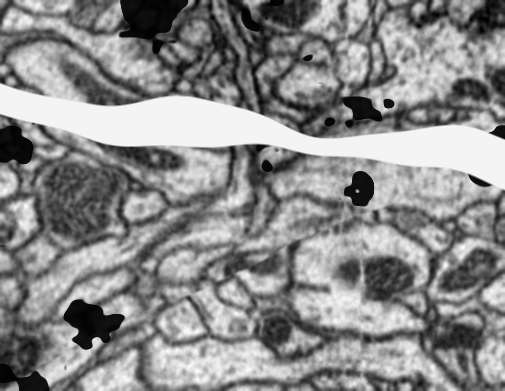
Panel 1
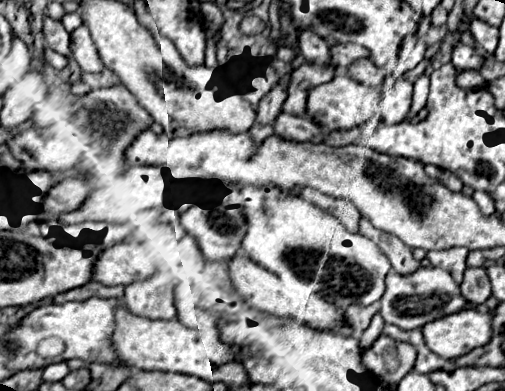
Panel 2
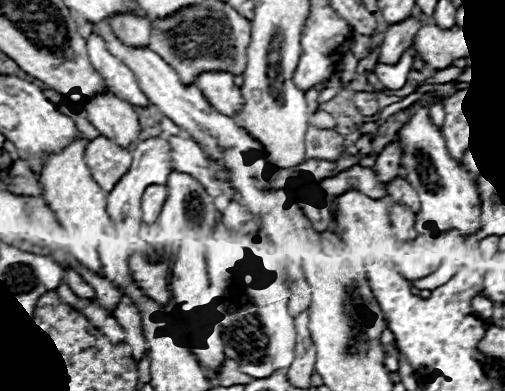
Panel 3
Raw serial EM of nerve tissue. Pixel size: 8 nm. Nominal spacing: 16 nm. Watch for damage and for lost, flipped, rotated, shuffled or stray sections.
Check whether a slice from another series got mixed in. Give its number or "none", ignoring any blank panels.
none

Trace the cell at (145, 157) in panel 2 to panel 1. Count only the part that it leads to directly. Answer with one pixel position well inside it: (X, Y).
(137, 206)

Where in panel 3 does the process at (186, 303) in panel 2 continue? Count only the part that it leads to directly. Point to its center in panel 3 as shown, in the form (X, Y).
(151, 164)

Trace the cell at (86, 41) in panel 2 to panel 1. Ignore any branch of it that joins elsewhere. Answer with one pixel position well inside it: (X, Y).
(27, 129)

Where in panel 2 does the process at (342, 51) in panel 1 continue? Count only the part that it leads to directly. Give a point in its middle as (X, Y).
(395, 106)

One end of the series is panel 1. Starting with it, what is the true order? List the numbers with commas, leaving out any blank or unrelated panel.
1, 3, 2

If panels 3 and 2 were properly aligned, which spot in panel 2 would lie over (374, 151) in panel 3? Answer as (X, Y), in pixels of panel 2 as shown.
(294, 48)

